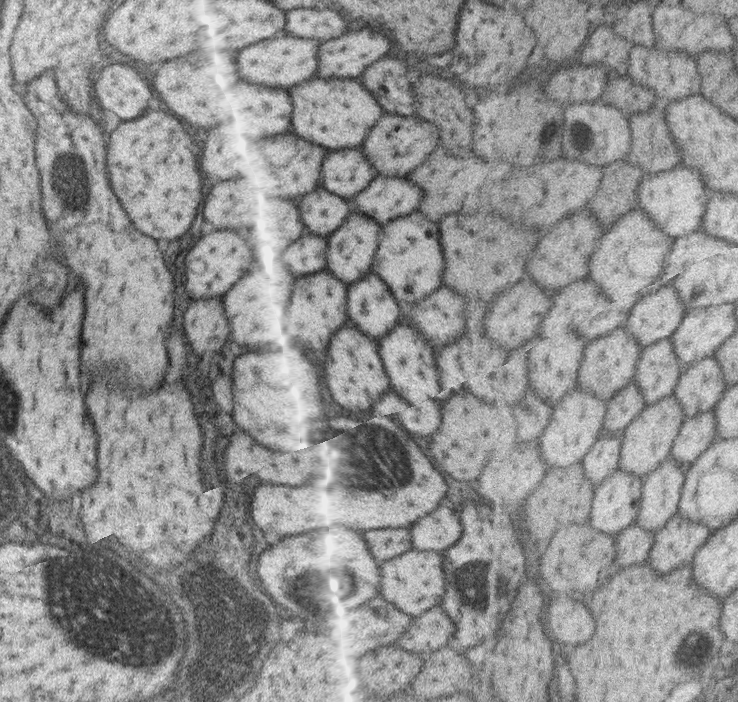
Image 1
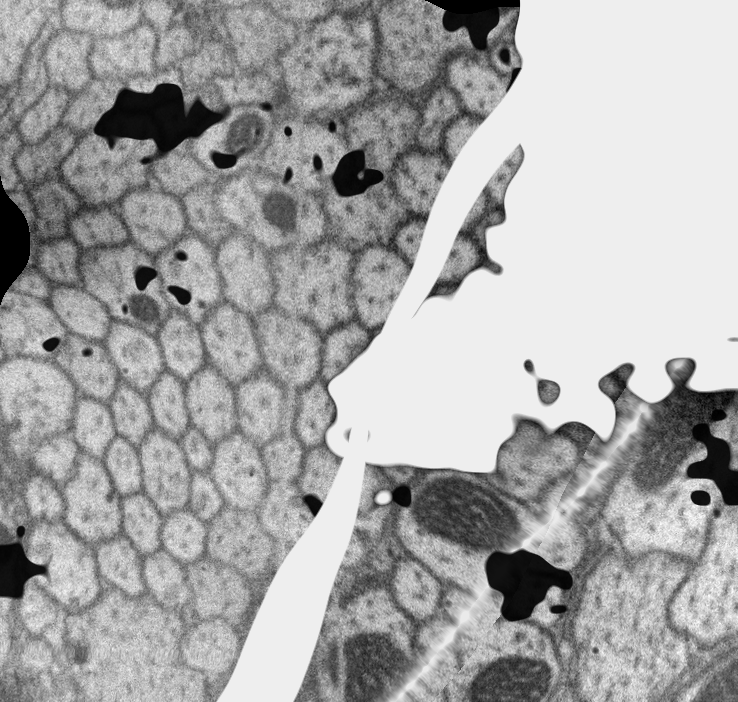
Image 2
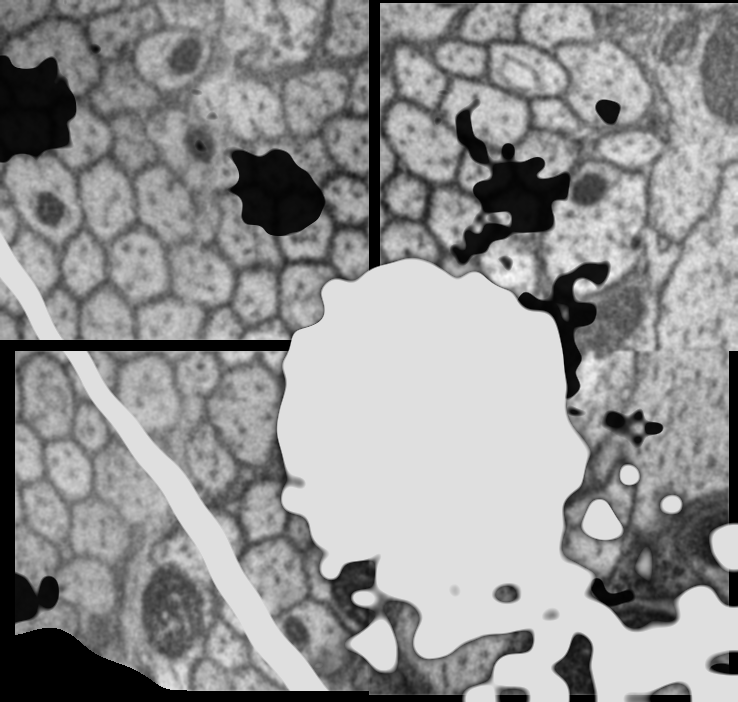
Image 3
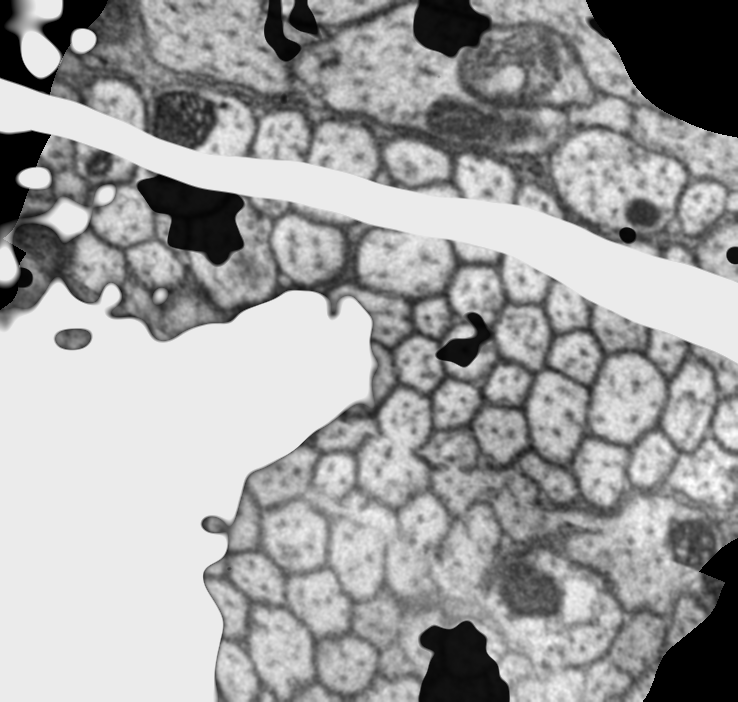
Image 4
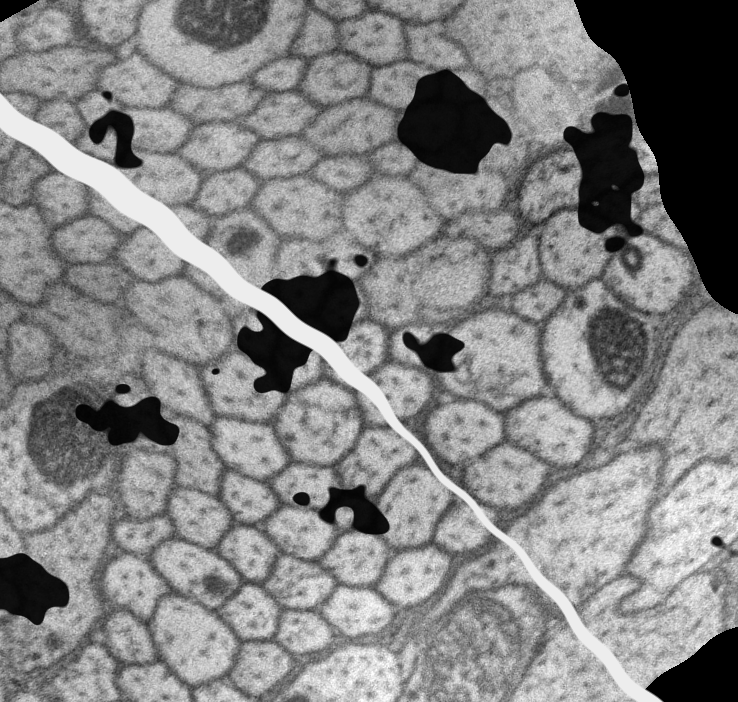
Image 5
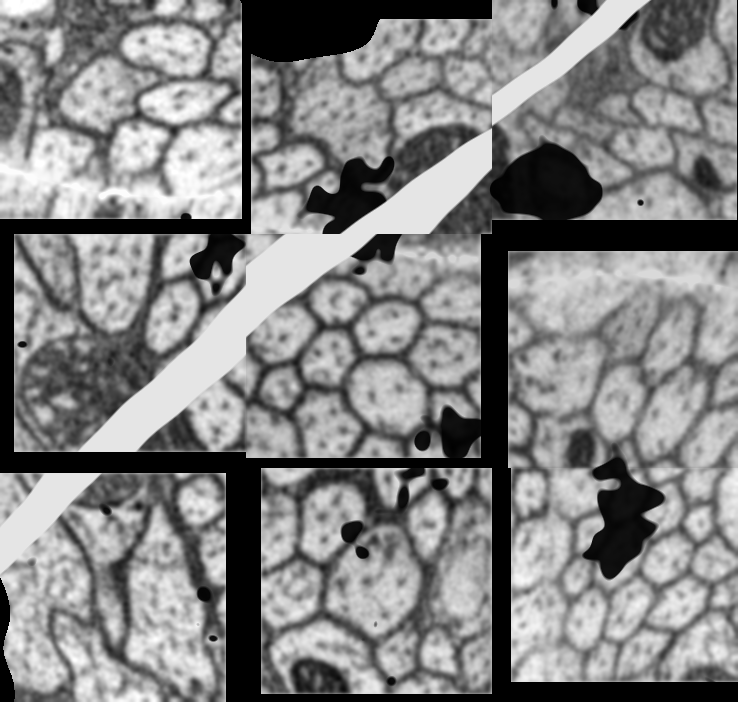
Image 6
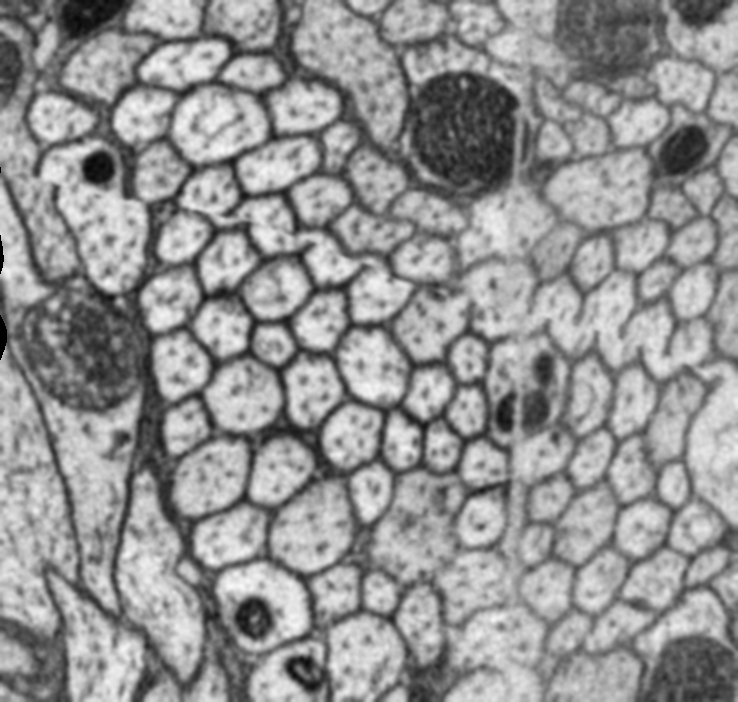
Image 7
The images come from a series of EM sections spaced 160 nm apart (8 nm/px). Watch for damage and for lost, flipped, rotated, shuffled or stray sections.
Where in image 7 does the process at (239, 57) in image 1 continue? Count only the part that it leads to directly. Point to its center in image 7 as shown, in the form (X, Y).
(211, 123)

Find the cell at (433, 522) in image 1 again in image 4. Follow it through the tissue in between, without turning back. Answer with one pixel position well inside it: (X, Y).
(155, 264)

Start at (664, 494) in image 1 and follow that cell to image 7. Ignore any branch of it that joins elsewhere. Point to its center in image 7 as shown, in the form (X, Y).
(597, 584)

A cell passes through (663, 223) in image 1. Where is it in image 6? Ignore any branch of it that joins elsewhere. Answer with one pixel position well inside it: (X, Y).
(675, 341)

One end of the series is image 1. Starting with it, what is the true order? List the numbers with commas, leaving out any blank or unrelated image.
1, 2, 3, 4, 5, 6, 7

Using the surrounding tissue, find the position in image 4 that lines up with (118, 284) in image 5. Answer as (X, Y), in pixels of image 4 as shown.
(359, 594)

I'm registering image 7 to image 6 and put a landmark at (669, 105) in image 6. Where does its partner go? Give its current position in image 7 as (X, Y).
(689, 69)

